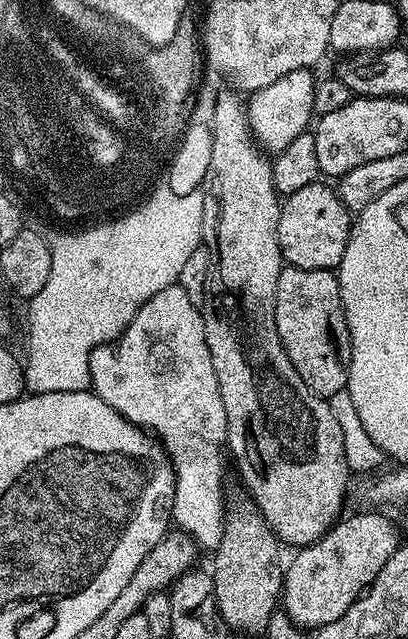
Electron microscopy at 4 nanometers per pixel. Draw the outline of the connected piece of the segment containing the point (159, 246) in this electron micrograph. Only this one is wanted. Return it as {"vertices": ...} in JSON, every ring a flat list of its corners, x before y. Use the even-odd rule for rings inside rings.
{"vertices":[[135,213,133,219,113,225,111,229,62,233,51,237,51,266,49,280,45,287,29,299,27,309,27,329,31,338,27,341,26,368,23,380,28,394,39,389,61,391,84,391,91,384,89,375,89,355,99,345,116,341,125,331,127,324,135,318,137,310,146,301,153,299,157,291,176,284,181,275,181,267,189,260,189,255,203,244,205,221,149,221,145,213]]}

